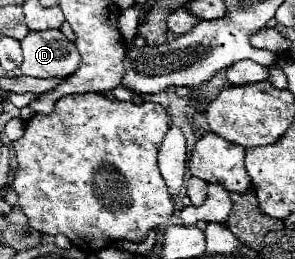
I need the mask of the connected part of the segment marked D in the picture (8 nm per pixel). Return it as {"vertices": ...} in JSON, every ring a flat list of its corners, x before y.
{"vertices":[[61,30,29,32,21,40,23,64,21,72,35,78,67,78,81,62,81,56,73,42,69,42]]}

